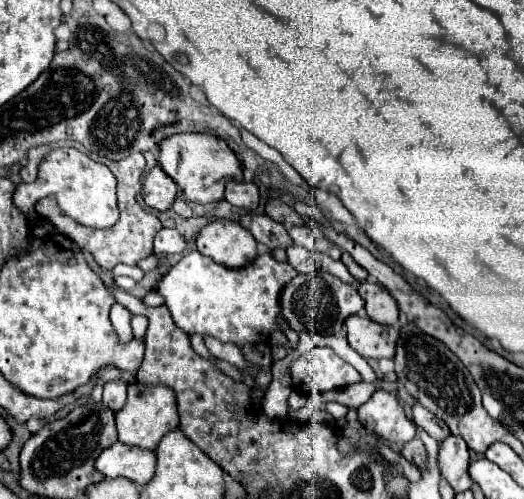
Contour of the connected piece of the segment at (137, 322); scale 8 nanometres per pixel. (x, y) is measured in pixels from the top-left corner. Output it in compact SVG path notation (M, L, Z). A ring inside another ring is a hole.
M133 316L131 320L131 328L133 328L133 336L137 340L143 340L145 334L147 334L147 326L149 326L149 320L147 316Z

